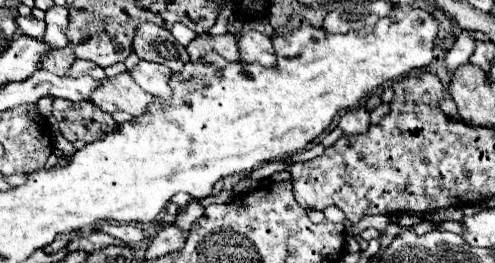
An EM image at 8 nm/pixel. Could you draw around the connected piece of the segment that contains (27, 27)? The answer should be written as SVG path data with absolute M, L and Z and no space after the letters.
M16 16L16 24L18 24L18 28L20 28L20 32L22 34L26 34L26 36L32 36L32 38L36 38L36 40L40 40L42 36L44 36L44 28L46 28L46 24L44 24L44 20L36 20L34 16Z

